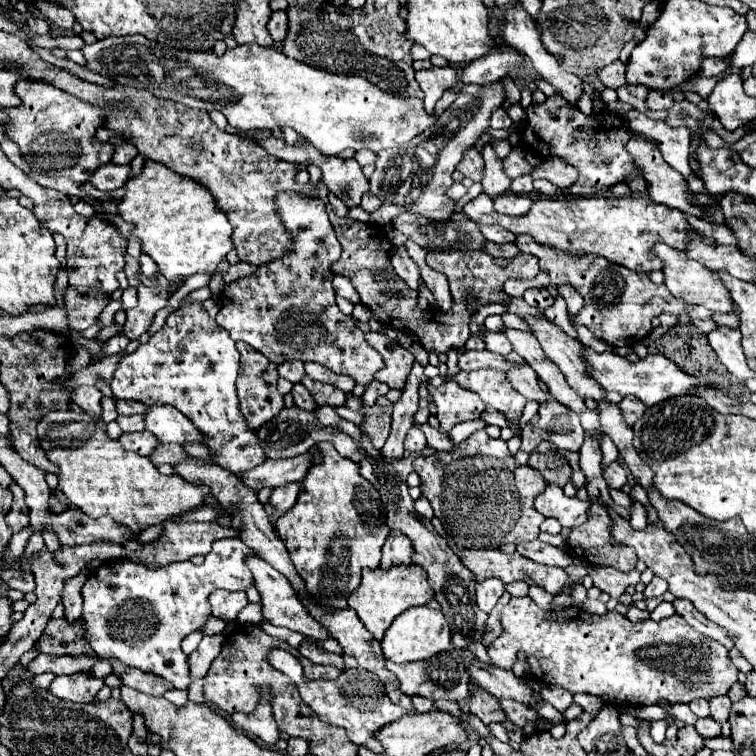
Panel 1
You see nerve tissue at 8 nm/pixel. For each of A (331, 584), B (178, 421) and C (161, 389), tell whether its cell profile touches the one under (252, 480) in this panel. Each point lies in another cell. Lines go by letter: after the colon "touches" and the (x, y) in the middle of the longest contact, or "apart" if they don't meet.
A: touches (306, 471)
B: apart
C: touches (255, 466)

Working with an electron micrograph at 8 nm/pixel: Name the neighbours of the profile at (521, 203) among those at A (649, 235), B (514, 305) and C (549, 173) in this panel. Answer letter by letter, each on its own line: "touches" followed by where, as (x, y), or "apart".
A: touches (510, 214)
B: apart
C: apart

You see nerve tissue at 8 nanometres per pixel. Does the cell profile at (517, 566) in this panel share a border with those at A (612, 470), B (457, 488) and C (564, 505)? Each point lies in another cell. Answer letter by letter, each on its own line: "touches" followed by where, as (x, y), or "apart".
A: apart
B: touches (479, 547)
C: apart

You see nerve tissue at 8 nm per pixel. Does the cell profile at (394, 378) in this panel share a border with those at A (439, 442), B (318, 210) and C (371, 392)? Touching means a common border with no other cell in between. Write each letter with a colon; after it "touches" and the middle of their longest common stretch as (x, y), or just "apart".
A: apart
B: touches (378, 353)
C: touches (383, 382)

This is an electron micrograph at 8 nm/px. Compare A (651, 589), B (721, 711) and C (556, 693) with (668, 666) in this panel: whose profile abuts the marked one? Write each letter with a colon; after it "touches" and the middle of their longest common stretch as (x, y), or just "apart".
A: apart
B: touches (717, 694)
C: touches (559, 686)

